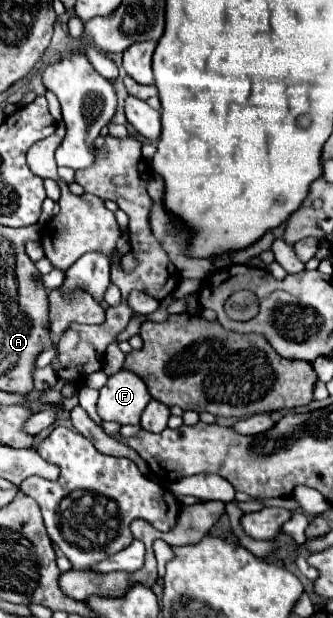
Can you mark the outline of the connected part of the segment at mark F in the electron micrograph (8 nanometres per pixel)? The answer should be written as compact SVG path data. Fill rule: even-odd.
M122 369L108 377L100 389L98 415L102 421L116 421L120 425L138 425L144 407L150 403L146 383L132 371Z

